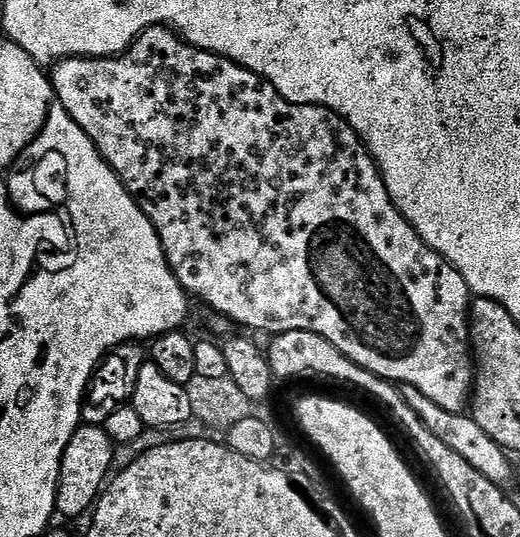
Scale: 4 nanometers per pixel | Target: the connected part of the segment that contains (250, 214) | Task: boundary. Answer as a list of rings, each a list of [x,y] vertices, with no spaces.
[[[165,25],[148,27],[117,57],[65,57],[53,66],[52,80],[54,96],[64,111],[72,115],[72,119],[82,128],[84,135],[92,139],[112,171],[116,171],[116,175],[125,181],[126,190],[140,202],[144,215],[148,215],[160,235],[170,269],[195,302],[203,301],[227,322],[235,321],[238,325],[259,329],[265,335],[284,331],[312,331],[328,339],[336,351],[352,359],[352,363],[364,371],[398,385],[412,383],[412,387],[428,395],[428,399],[444,407],[444,411],[467,412],[472,401],[476,372],[470,343],[472,294],[468,283],[464,283],[456,267],[449,265],[437,251],[429,249],[418,232],[406,222],[404,215],[398,213],[366,144],[338,113],[330,112],[323,105],[297,105],[284,99],[276,87],[272,87],[272,83],[264,78],[257,77],[243,65],[237,65],[219,53],[209,53],[189,45]]]

